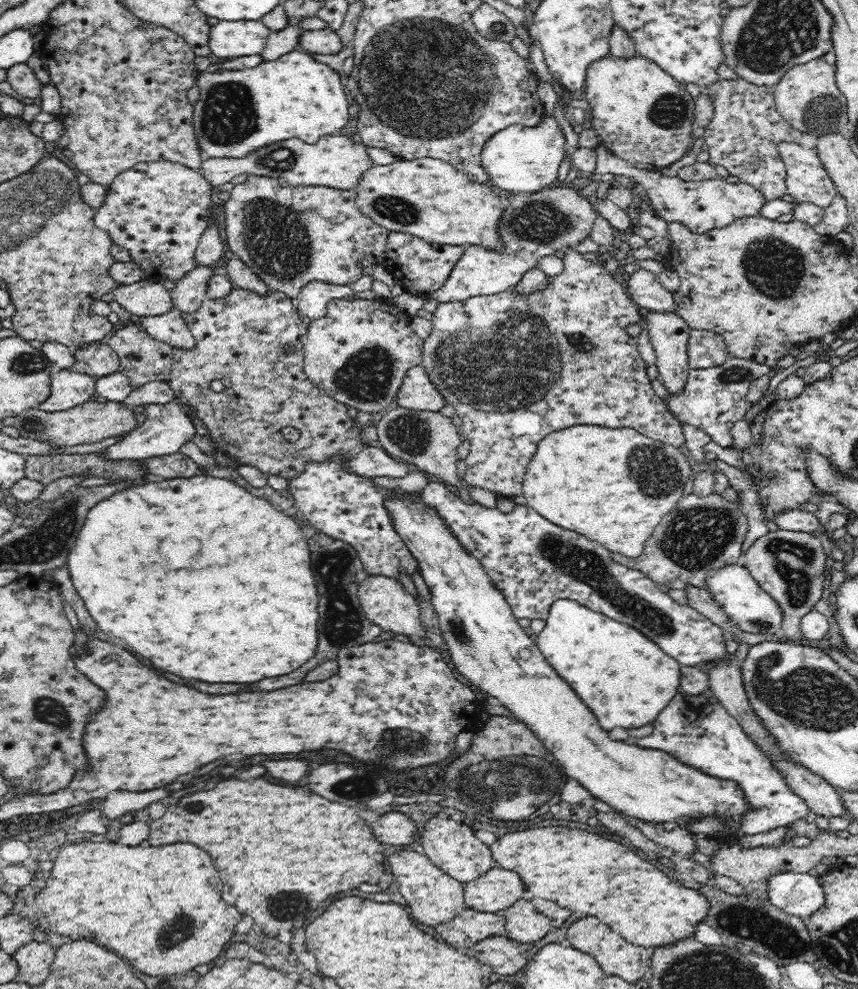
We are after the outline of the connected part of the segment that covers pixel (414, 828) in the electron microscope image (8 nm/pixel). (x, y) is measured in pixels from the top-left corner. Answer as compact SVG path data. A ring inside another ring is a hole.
M391 811L383 814L370 824L370 828L386 847L409 845L420 838L417 823L402 812Z

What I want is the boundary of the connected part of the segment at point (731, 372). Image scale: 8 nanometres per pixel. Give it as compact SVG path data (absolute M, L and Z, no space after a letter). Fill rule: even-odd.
M729 358L722 366L690 369L684 392L675 398L668 396L668 406L680 423L690 424L712 437L718 446L732 448L732 428L746 414L746 401L754 380L768 375L772 368L749 360Z

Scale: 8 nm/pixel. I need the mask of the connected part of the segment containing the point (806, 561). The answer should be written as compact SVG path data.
M770 527L764 536L752 543L737 564L746 567L754 580L780 605L783 610L782 630L790 642L813 646L829 655L830 645L827 645L827 648L822 647L821 643L808 640L801 632L802 617L812 611L812 606L822 596L824 568L829 564L818 537L808 532Z

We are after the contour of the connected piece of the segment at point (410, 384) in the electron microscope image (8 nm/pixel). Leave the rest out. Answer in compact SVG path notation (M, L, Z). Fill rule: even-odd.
M422 365L412 368L404 377L394 406L438 412L447 402Z

